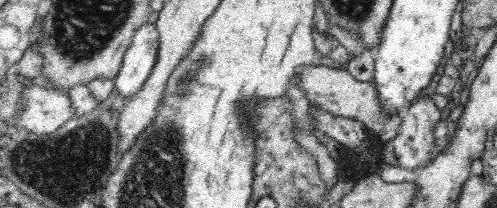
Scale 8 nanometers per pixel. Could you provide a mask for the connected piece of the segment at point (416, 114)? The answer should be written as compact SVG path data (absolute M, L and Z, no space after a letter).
M421 91L403 113L400 132L392 140L383 143L383 161L410 170L427 165L433 158L433 148L439 146L433 133L436 124L441 120L440 113L441 110L431 101L431 97Z

